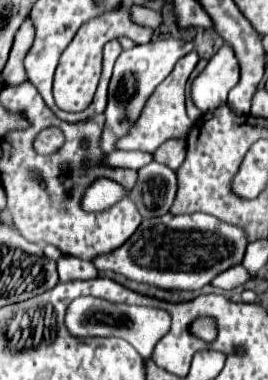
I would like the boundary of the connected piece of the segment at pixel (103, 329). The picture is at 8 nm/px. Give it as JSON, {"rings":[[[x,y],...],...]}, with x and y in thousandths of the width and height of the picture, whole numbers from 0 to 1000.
{"rings":[[[295,782],[257,803],[243,850],[250,850],[250,866],[280,887],[317,887],[317,882],[325,887],[451,887],[474,903],[489,903],[519,924],[526,939],[556,945],[578,903],[631,871],[638,829],[616,813],[586,813],[586,808],[429,803],[384,787],[354,787],[354,782],[332,782],[332,787]]]}

